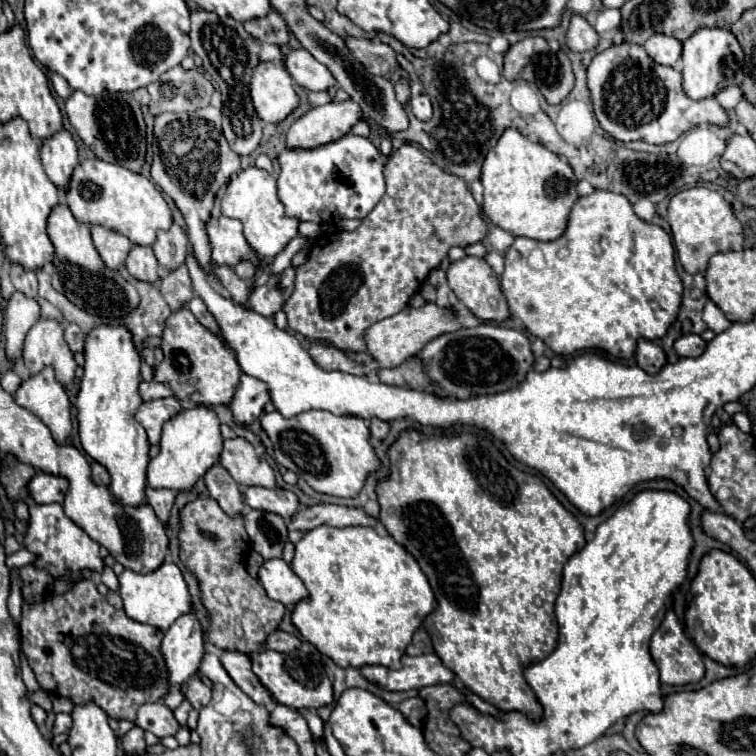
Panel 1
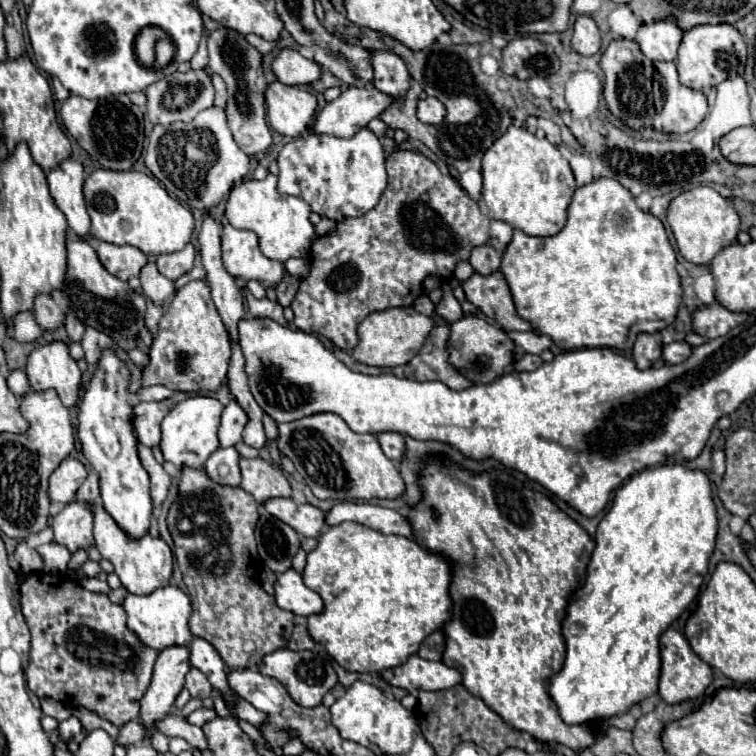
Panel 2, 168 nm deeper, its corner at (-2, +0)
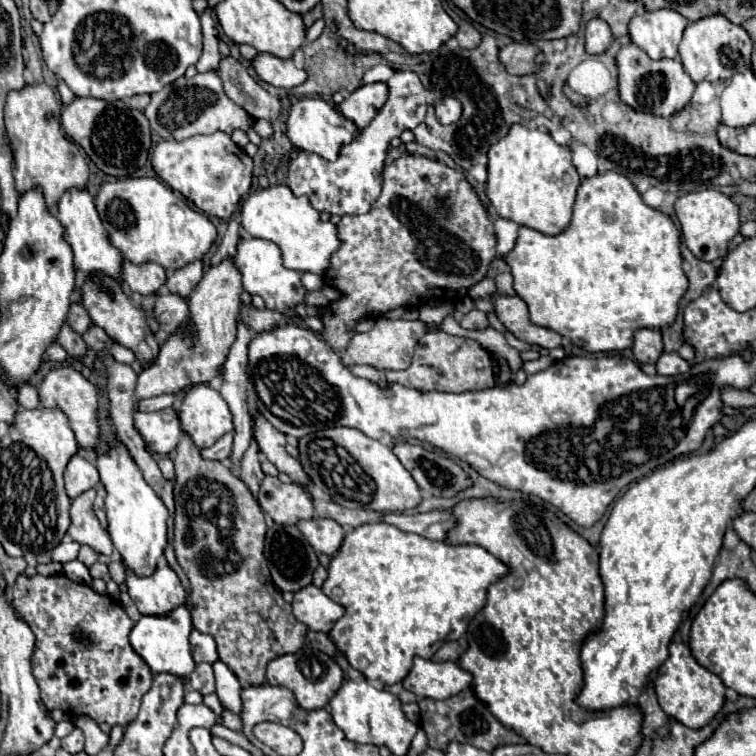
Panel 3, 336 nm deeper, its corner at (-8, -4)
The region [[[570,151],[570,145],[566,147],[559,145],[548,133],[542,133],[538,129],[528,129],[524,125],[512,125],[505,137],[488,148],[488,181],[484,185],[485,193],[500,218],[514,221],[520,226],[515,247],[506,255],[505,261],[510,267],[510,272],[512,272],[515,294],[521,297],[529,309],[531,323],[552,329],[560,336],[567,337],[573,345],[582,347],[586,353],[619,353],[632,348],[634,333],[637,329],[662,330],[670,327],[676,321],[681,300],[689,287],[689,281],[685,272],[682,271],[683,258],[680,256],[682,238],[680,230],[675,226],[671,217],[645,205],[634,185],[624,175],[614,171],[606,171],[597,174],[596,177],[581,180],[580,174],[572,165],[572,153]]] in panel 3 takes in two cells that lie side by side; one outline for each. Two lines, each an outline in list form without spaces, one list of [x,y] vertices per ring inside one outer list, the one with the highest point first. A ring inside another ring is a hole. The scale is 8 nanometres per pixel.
[[[512,125],[505,137],[488,148],[488,181],[484,186],[497,215],[544,235],[559,235],[567,229],[581,183],[570,151],[570,145],[559,145],[548,133]]]
[[[606,171],[597,174],[596,177],[581,180],[575,197],[572,219],[567,229],[559,233],[559,235],[550,236],[544,235],[540,231],[534,231],[530,227],[520,226],[515,247],[506,255],[505,261],[510,267],[510,272],[512,272],[515,294],[521,297],[529,309],[531,323],[552,329],[552,331],[555,331],[560,336],[567,337],[573,345],[582,347],[586,353],[619,353],[625,349],[632,348],[634,333],[637,329],[662,330],[670,327],[676,321],[681,300],[689,287],[689,281],[686,278],[685,272],[682,271],[683,258],[680,256],[681,243],[680,230],[675,226],[671,217],[645,205],[634,185],[624,175],[620,175],[614,171]]]

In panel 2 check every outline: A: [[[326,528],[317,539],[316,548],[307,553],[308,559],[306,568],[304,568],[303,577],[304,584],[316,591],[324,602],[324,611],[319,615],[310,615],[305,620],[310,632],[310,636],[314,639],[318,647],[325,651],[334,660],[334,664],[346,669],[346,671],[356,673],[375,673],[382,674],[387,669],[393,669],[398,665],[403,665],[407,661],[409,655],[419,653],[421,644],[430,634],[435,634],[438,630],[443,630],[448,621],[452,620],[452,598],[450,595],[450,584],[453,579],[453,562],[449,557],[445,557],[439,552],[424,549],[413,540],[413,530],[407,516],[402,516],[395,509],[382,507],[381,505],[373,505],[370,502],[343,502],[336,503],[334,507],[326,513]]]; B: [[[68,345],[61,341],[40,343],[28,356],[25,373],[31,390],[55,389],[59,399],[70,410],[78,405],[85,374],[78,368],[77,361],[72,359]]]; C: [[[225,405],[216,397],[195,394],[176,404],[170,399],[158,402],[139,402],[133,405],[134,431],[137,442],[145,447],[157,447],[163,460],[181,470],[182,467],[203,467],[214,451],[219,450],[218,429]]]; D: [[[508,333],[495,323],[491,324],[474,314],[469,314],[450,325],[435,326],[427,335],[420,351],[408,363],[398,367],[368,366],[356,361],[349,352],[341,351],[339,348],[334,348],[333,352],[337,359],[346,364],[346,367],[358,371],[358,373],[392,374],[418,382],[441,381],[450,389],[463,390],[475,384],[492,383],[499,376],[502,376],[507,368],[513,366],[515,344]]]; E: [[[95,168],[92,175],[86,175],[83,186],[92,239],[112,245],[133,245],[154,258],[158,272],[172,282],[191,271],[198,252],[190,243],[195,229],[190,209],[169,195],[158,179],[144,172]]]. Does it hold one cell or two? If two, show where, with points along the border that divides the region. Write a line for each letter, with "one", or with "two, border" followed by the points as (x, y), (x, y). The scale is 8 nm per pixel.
A: two, border (327, 526), (353, 520), (384, 533), (401, 534), (412, 538)
B: one
C: two, border (175, 404), (161, 421), (159, 445)
D: two, border (449, 325), (450, 333), (446, 341), (447, 359), (474, 384)
E: two, border (189, 243), (179, 250), (166, 252), (154, 258)

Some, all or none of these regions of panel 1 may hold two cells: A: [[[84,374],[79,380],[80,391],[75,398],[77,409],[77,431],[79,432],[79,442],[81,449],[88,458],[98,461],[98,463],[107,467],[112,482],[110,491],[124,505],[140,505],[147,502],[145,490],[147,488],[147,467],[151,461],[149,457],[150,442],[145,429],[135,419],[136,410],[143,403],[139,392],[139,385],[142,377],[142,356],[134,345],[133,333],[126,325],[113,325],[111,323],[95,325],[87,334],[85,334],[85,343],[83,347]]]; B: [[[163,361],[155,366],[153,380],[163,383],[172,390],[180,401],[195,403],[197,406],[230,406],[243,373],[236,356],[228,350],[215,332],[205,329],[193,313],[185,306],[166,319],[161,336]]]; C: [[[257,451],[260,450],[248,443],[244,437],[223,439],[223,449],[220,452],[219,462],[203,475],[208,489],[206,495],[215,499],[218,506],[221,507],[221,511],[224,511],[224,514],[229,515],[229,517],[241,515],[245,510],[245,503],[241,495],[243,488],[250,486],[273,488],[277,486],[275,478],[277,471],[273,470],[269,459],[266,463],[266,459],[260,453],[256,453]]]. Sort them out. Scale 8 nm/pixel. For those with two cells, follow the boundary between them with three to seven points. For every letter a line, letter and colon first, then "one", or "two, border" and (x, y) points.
A: one
B: one
C: two, border (219, 462), (230, 475), (242, 488)

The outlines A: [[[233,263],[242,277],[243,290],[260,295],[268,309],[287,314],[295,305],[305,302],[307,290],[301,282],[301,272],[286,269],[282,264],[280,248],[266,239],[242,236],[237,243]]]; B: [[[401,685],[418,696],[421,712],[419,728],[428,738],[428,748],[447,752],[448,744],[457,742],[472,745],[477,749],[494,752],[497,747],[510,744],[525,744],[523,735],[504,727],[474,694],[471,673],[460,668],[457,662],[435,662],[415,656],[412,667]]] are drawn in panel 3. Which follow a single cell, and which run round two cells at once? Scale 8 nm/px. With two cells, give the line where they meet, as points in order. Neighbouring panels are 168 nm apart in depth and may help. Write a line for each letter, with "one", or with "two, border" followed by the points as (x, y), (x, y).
A: one
B: two, border (471, 687), (464, 688), (448, 698), (422, 697), (420, 699)

